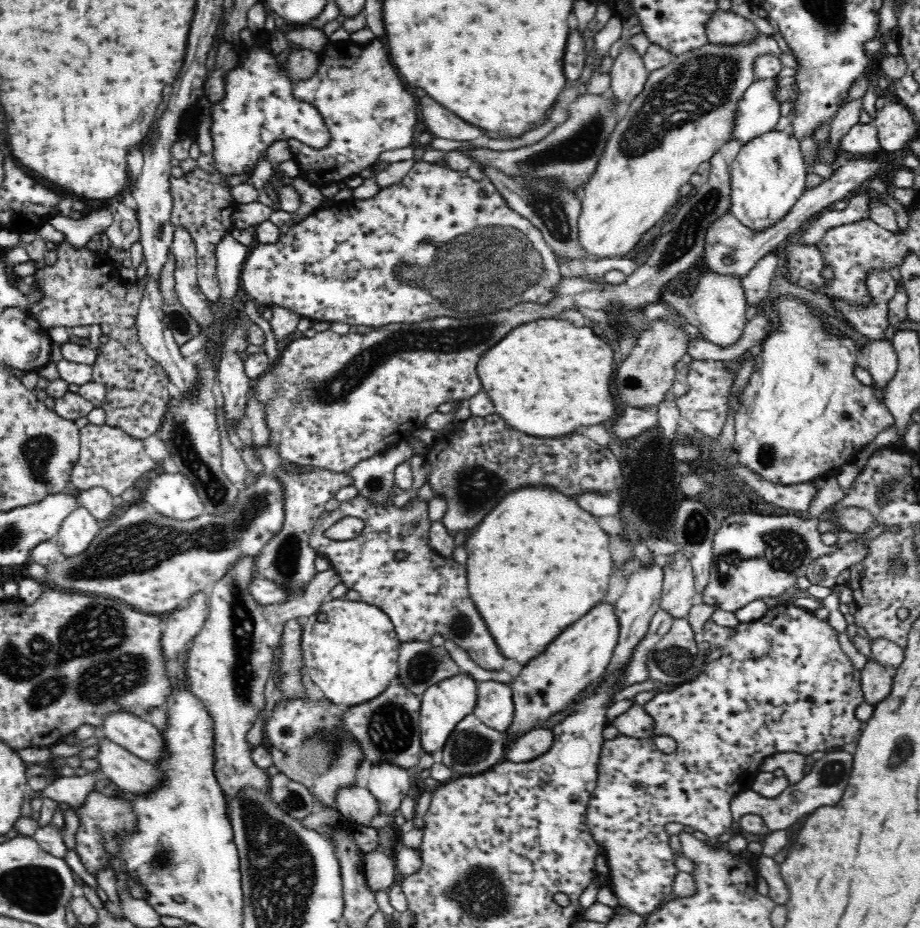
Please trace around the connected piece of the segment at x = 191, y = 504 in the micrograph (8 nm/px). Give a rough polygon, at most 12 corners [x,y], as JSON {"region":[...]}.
{"region":[[166,471],[140,495],[156,512],[190,520],[205,506],[188,476]]}

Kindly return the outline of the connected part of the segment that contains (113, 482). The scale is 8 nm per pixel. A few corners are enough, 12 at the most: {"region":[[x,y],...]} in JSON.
{"region":[[88,424],[71,470],[76,491],[120,496],[156,468],[144,443]]}

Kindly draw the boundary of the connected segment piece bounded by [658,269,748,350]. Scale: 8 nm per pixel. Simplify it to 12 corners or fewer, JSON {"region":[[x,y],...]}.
{"region":[[705,269],[696,292],[672,306],[725,350],[748,322],[741,280]]}

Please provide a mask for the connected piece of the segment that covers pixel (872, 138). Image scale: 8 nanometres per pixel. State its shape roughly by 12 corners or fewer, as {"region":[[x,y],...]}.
{"region":[[859,122],[840,138],[839,154],[876,155],[875,125]]}

